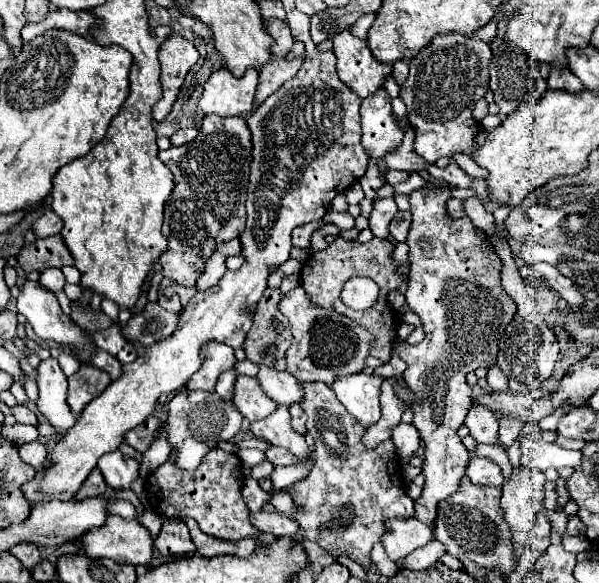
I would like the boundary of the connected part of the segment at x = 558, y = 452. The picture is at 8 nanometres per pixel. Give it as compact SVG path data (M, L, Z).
M523 441L521 445L521 465L527 467L535 467L541 471L547 469L577 469L581 467L581 453L579 451L567 451L559 445L553 443L545 443L545 441Z

